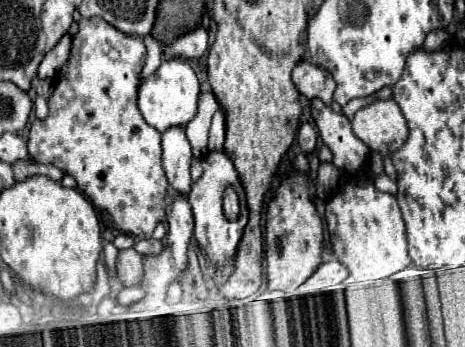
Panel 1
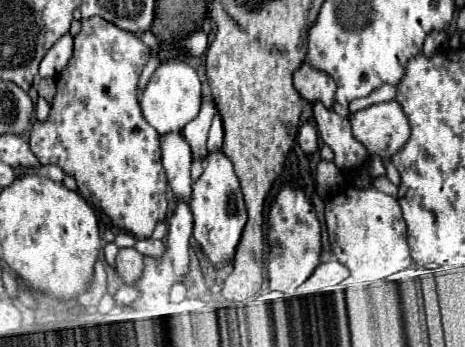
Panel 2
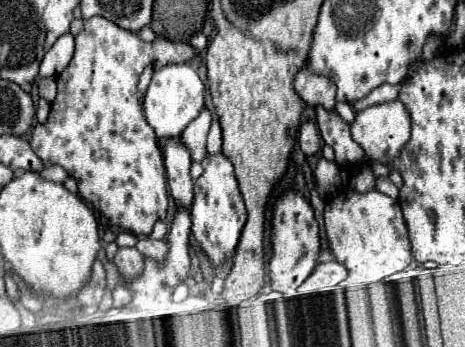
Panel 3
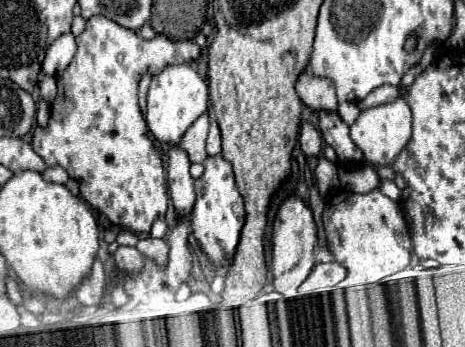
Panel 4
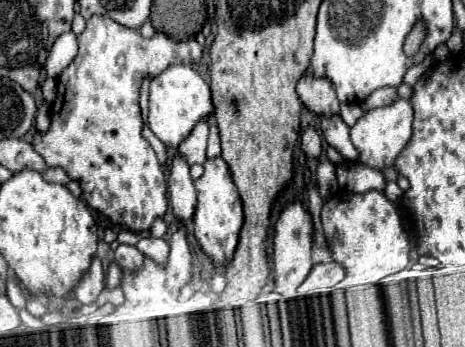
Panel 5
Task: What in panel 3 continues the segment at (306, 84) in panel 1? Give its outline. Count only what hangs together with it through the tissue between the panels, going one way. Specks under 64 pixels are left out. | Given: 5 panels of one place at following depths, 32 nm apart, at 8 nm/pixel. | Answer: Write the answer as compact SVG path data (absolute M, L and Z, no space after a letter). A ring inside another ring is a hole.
M304 66L296 78L294 78L294 88L298 96L310 104L310 106L324 106L328 110L334 110L334 94L336 94L336 84L332 78L322 76L312 72L308 66Z

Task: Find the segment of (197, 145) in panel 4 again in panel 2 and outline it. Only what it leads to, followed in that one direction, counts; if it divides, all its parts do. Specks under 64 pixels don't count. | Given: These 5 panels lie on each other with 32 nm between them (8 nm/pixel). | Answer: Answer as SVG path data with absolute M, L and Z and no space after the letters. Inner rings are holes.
M202 100L198 116L192 122L188 122L184 128L184 136L190 144L192 156L196 160L202 160L208 154L206 140L208 140L208 130L210 130L210 122L212 122L214 114L216 114L216 104L212 100Z

